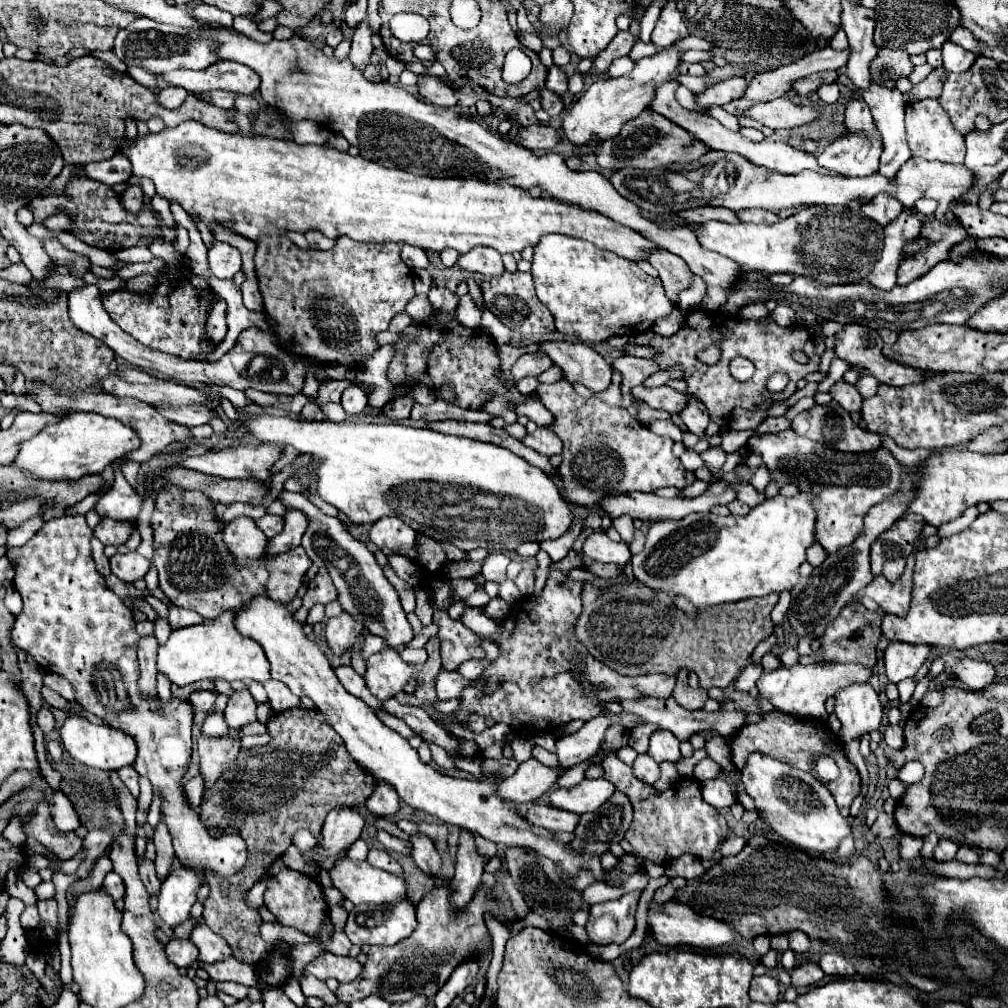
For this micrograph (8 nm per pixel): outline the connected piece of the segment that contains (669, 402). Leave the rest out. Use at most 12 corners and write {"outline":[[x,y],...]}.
{"outline":[[666,384],[636,386],[632,394],[650,408],[678,414],[688,402]]}

